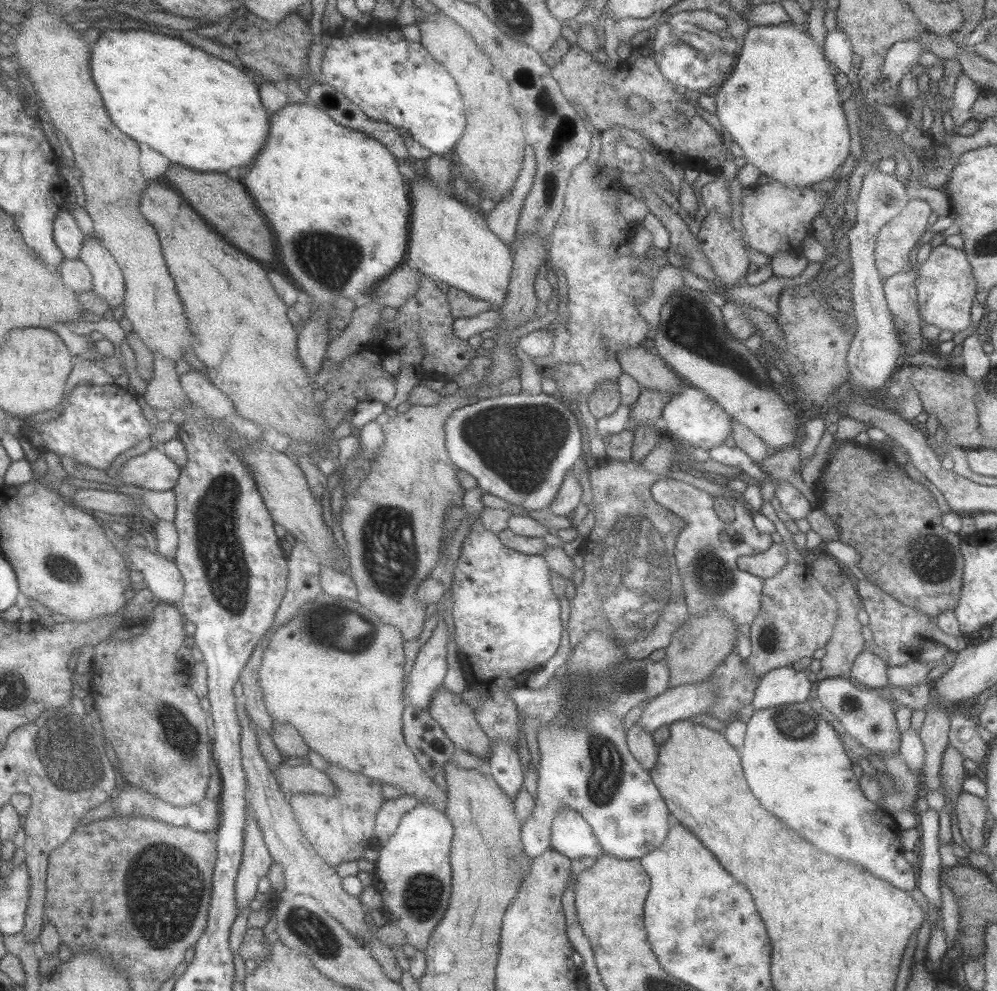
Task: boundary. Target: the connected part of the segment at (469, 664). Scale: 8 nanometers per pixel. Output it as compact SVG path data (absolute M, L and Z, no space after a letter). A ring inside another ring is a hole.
M479 520L473 521L467 532L462 538L461 548L455 563L455 570L453 570L453 582L450 585L452 592L451 618L453 618L453 628L455 628L455 639L453 640L455 640L456 647L458 648L460 665L466 676L467 685L471 689L477 688L477 697L479 697L479 700L482 700L481 705L473 710L473 716L476 722L491 742L507 741L515 749L519 723L516 704L512 701L512 698L508 697L508 692L511 689L525 685L527 677L538 669L541 669L545 662L555 654L555 650L559 646L559 638L561 638L561 619L559 619L559 612L561 610L559 609L559 601L553 591L551 591L552 589L549 584L550 569L541 555L523 554L503 546L498 536L495 533L489 532L489 530L485 530L485 527Z

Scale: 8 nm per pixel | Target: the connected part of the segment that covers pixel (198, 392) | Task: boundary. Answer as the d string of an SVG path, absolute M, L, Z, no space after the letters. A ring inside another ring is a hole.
M196 369L187 370L178 376L178 381L188 400L213 419L235 415L234 406L226 396Z

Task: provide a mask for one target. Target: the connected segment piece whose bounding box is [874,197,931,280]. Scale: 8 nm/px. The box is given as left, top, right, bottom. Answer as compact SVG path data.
M915 197L909 199L905 208L878 230L874 246L874 259L878 273L885 277L885 280L906 270L909 263L908 256L913 253L915 243L926 232L929 216L931 216L929 204L925 200Z

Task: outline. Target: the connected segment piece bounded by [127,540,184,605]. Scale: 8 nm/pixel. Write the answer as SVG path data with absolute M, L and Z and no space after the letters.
M127 540L127 545L132 570L137 570L143 577L146 588L159 602L178 605L183 598L184 585L175 563L130 540Z

